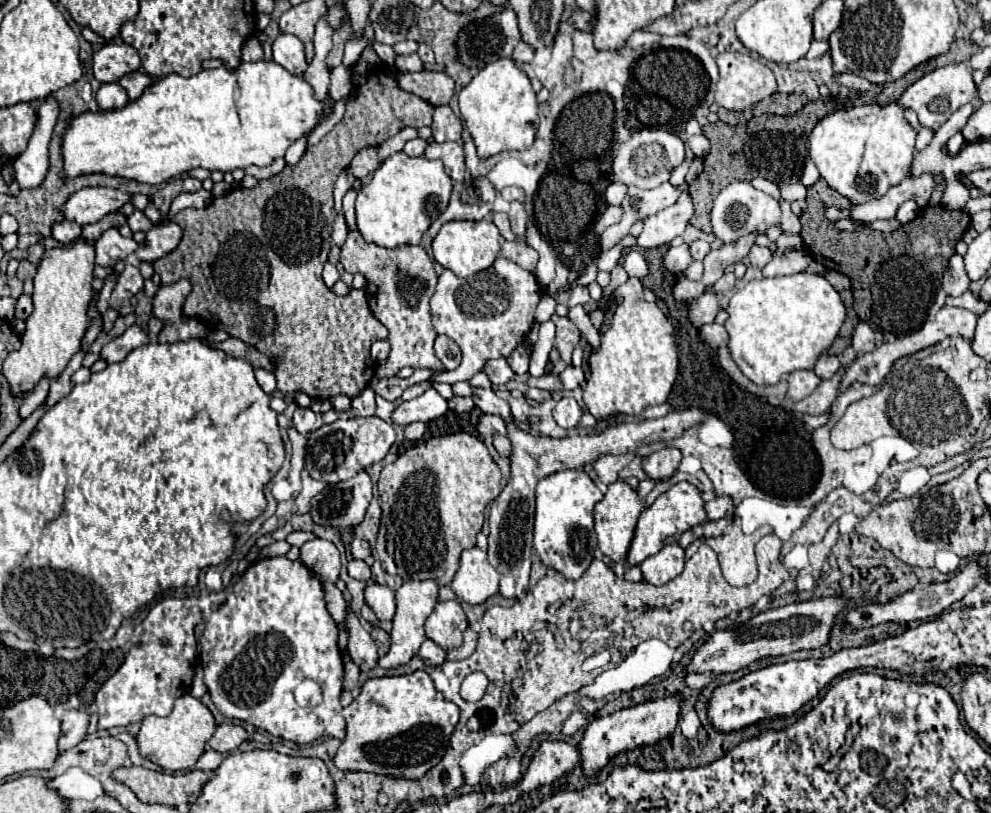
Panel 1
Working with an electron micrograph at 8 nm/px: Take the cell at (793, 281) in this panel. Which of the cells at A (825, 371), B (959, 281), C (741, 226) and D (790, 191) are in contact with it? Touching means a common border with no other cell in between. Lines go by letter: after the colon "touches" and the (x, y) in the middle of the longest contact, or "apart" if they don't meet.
A: touches (817, 358)
B: apart
C: apart
D: apart

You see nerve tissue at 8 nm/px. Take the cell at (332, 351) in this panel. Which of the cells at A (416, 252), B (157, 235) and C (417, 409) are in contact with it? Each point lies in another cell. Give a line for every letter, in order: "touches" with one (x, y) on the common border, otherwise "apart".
A: touches (373, 314)
B: touches (177, 244)
C: apart

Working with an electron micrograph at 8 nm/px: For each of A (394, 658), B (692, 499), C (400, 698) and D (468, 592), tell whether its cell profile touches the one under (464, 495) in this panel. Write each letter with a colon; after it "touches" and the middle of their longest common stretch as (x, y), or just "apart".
A: touches (425, 579)
B: apart
C: apart
D: touches (458, 562)

